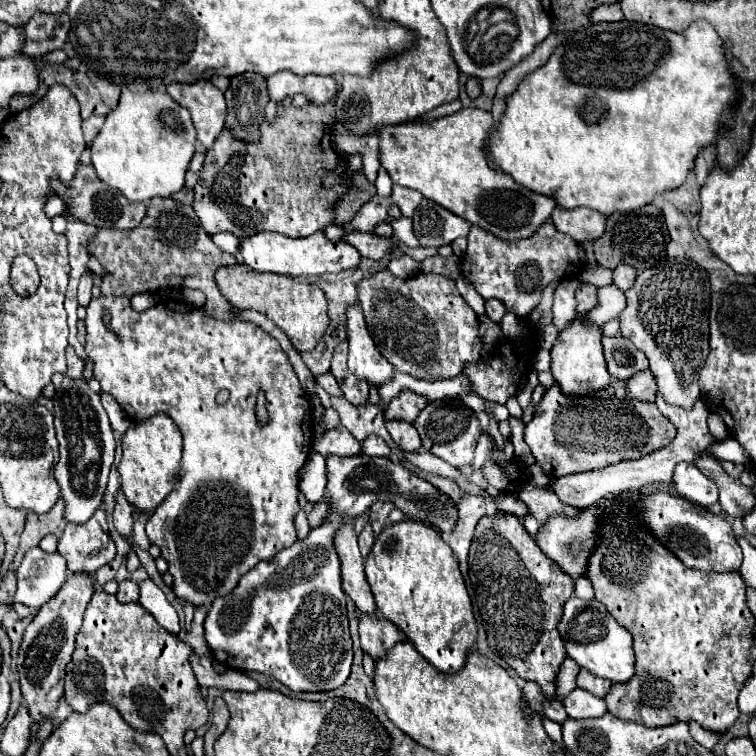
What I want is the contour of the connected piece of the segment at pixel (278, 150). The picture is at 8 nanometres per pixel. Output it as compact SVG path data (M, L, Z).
M334 100L328 104L308 104L304 108L278 108L276 120L260 126L260 140L256 144L244 144L232 140L232 132L224 132L214 140L214 146L206 152L206 160L200 168L200 180L194 186L194 212L200 226L212 236L216 232L232 232L236 238L248 238L256 232L280 232L290 238L310 236L326 226L334 224L334 204L352 188L352 178L346 176L348 162L332 148L332 126L336 122Z

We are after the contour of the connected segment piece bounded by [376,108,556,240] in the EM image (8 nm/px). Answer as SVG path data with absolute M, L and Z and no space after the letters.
M462 108L452 116L436 120L408 120L376 128L380 138L380 164L388 170L394 184L418 190L424 198L442 204L470 224L486 228L502 240L528 238L550 218L556 202L550 196L534 194L516 184L506 172L488 166L482 146L492 126L490 112Z

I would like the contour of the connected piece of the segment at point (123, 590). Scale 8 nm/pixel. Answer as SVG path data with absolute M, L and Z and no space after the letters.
M124 580L124 582L120 582L120 584L118 584L116 598L118 598L122 604L138 602L138 598L140 598L140 588L138 588L138 584L132 582L132 580Z

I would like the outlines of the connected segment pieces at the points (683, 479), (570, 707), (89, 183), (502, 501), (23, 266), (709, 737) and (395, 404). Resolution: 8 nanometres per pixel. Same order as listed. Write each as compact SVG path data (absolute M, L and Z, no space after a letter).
M678 464L676 472L672 474L672 484L678 496L684 496L690 502L700 506L712 506L718 502L718 486L708 480L694 464Z
M576 688L572 690L564 700L564 710L570 718L598 718L606 712L606 702L602 698L596 698L594 694Z
M78 164L78 170L72 178L70 184L60 184L60 180L52 180L52 194L60 196L66 204L64 214L72 214L76 220L98 226L98 228L114 228L114 230L132 230L140 224L140 220L146 214L146 204L144 202L130 202L128 198L122 196L122 192L116 192L114 188L108 188L104 184L92 166Z
M510 494L498 496L498 498L496 498L496 504L498 504L498 508L500 508L502 512L510 512L510 514L514 514L514 516L518 516L518 518L528 514L528 506L526 506L518 496L510 496Z
M18 256L12 262L10 284L12 284L12 290L16 294L20 294L20 296L26 296L26 294L34 294L36 292L36 288L40 284L40 276L38 276L36 264L28 256Z
M686 720L686 724L688 724L688 728L690 728L690 732L692 732L692 736L704 746L704 748L708 748L708 750L712 750L714 748L714 744L718 742L718 738L720 738L720 734L718 732L712 732L712 730L706 730L706 728L702 728L698 722L694 722L694 720Z
M402 390L388 406L384 412L384 418L394 420L394 418L402 418L406 422L414 422L418 412L422 412L422 408L428 404L428 400L420 394L414 394L410 390Z

